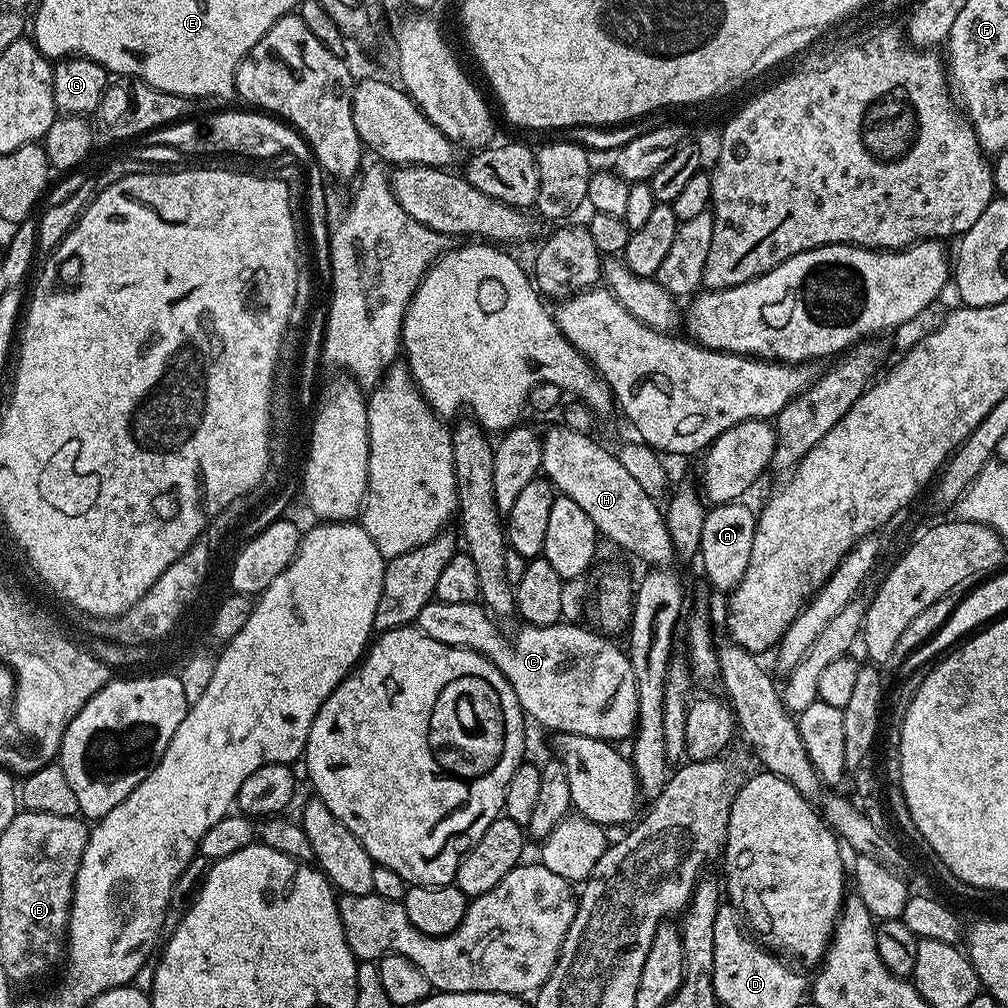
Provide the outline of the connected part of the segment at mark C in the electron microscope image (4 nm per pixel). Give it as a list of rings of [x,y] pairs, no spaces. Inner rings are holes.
[[[435,598],[422,606],[422,614],[418,614],[415,623],[415,627],[434,638],[434,642],[481,652],[508,679],[525,717],[529,721],[537,720],[542,727],[549,728],[549,733],[569,732],[609,742],[621,742],[624,739],[627,741],[635,733],[638,718],[638,690],[634,682],[634,666],[630,666],[627,651],[621,645],[619,648],[615,639],[591,627],[579,628],[580,626],[576,622],[561,622],[550,626],[524,624],[513,634],[511,640],[500,629],[503,627],[479,603],[442,602]]]

